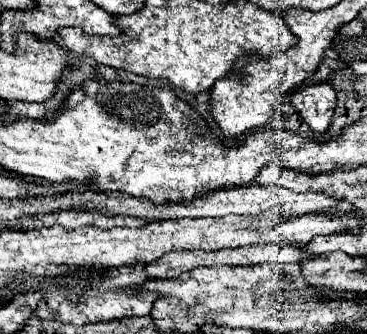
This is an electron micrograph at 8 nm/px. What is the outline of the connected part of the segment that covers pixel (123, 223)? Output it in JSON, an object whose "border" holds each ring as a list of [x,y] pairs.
{"border":[[[61,211],[59,215],[47,215],[45,219],[37,219],[37,227],[51,227],[51,225],[61,225],[65,229],[77,229],[81,225],[95,225],[95,227],[141,227],[145,225],[145,219],[135,219],[135,217],[107,217],[105,213],[97,211]]]}

